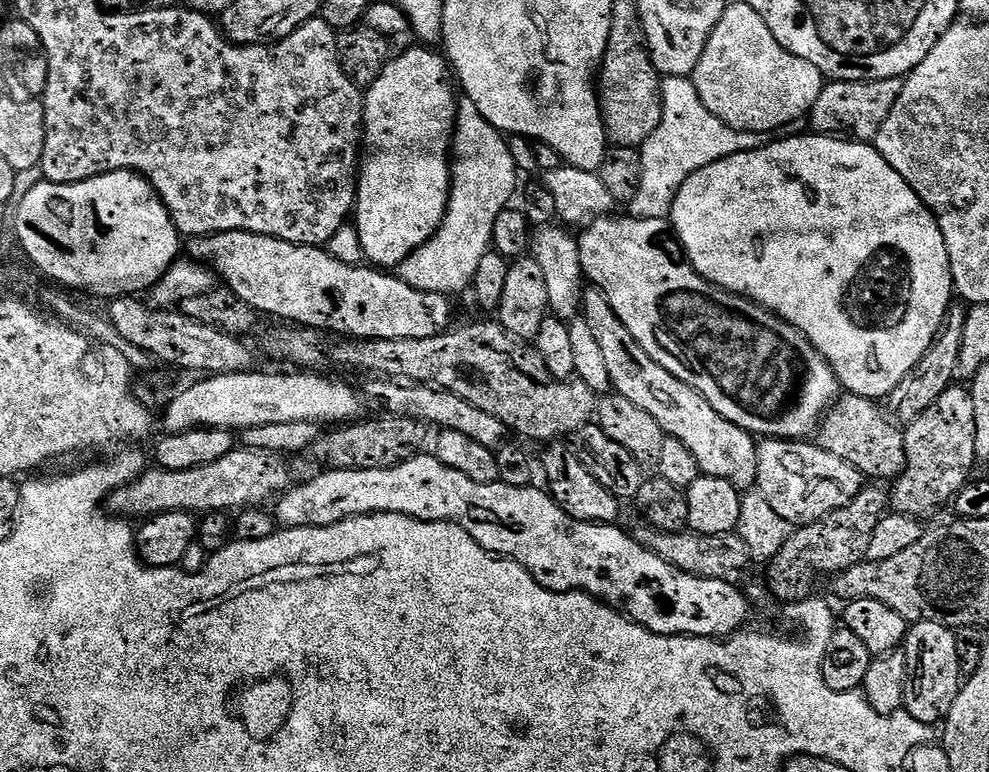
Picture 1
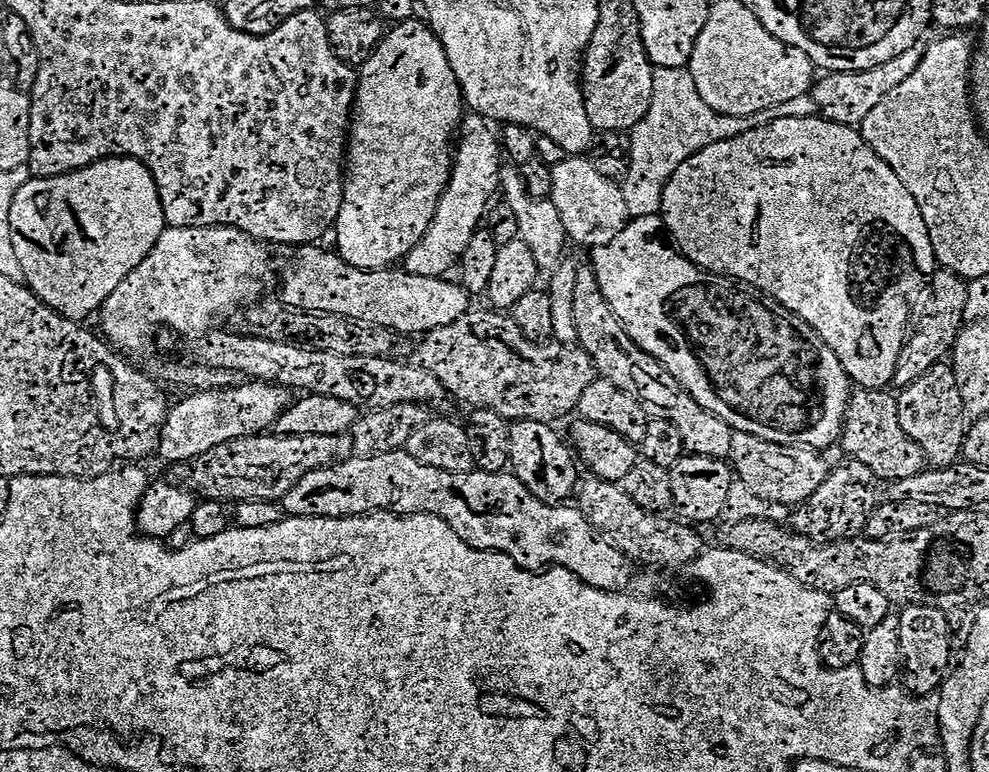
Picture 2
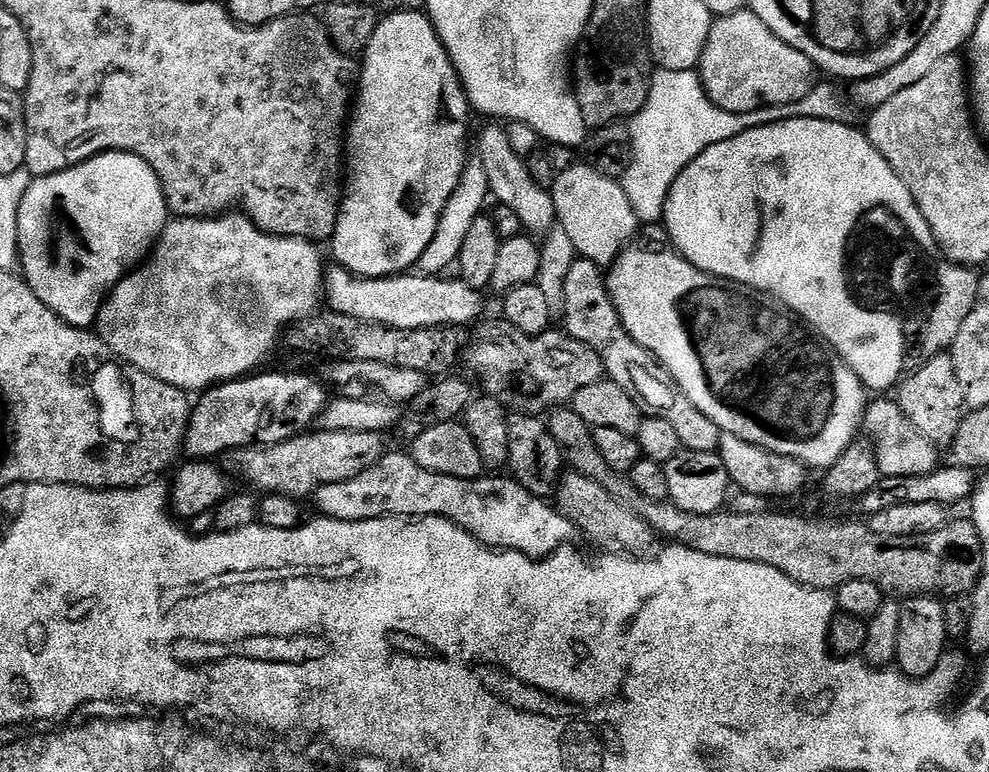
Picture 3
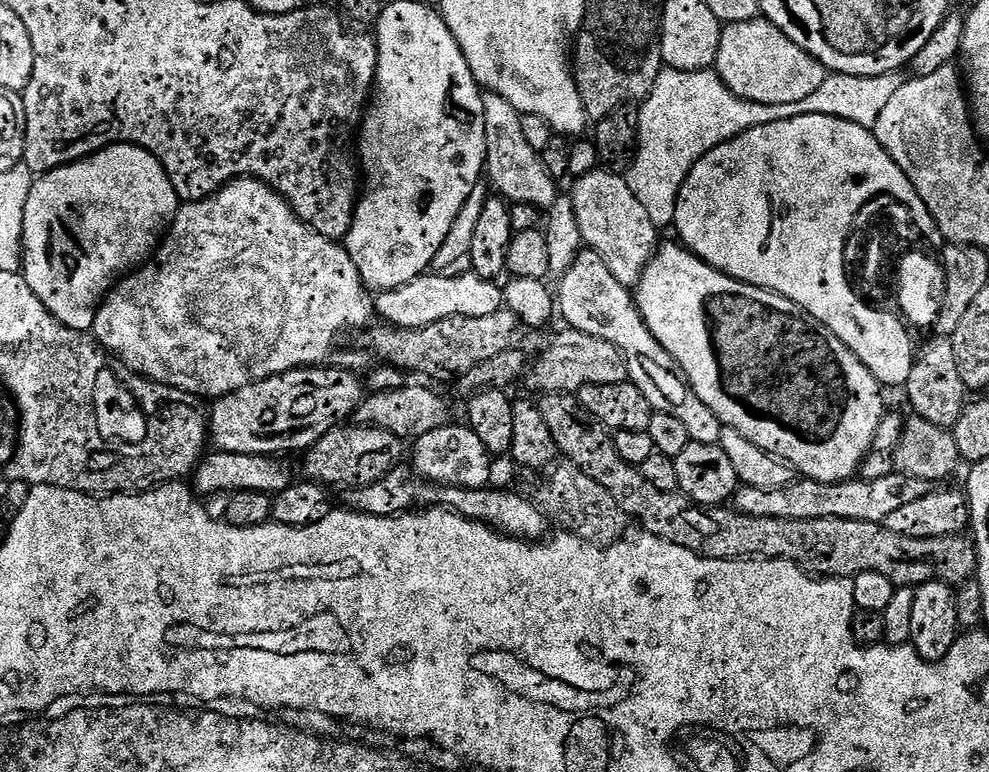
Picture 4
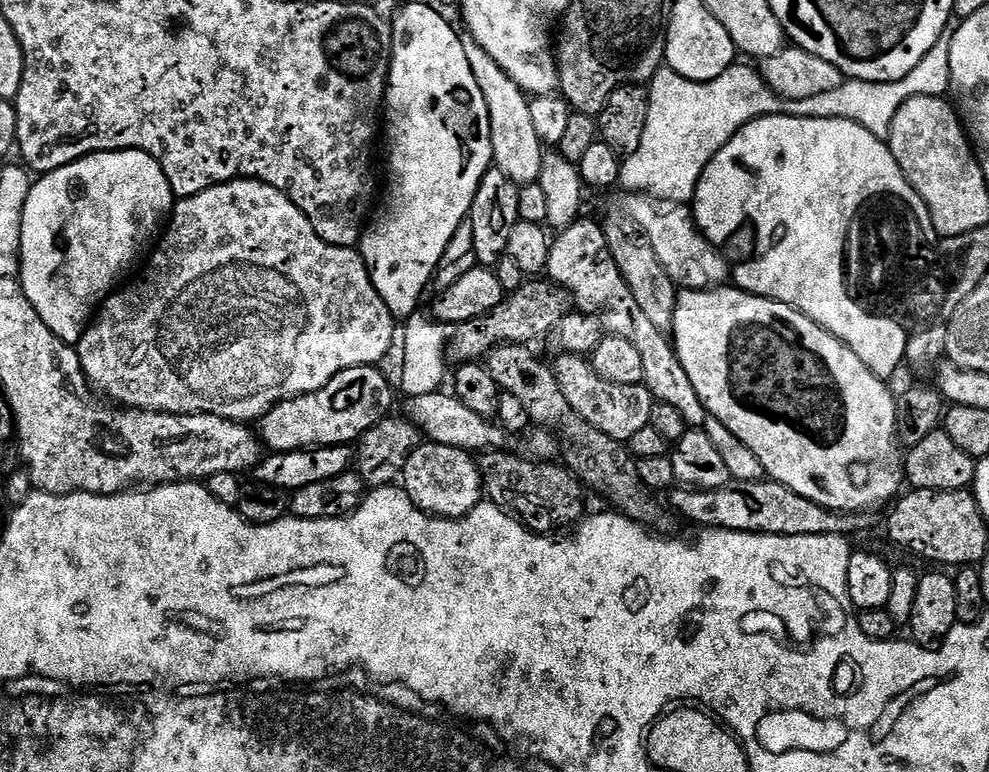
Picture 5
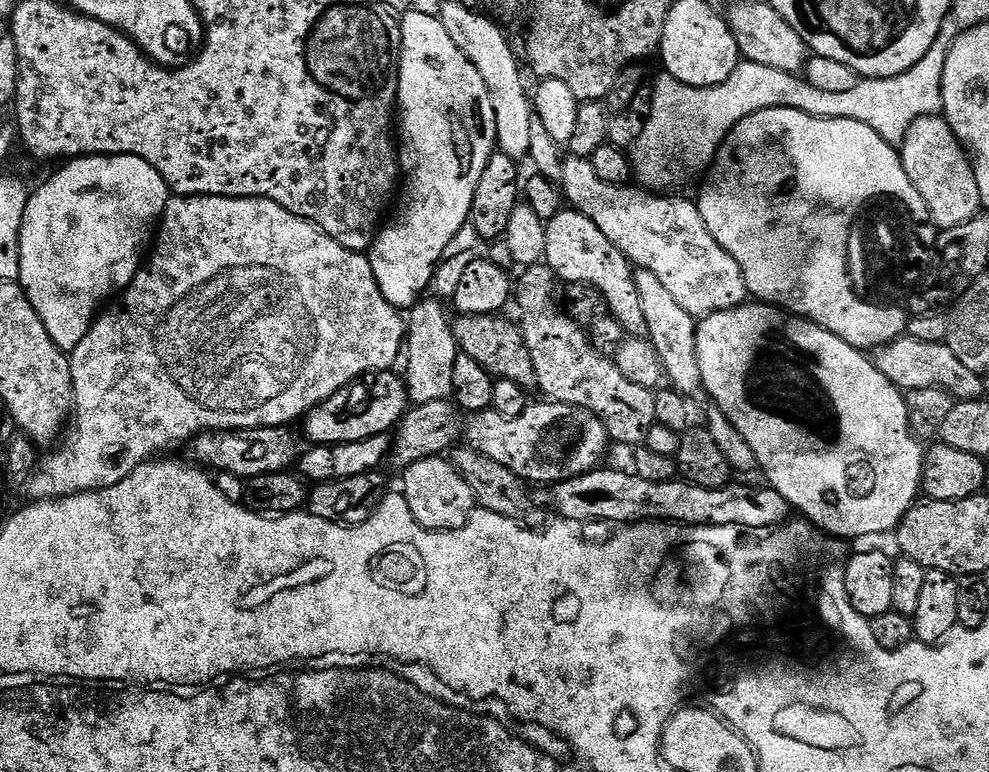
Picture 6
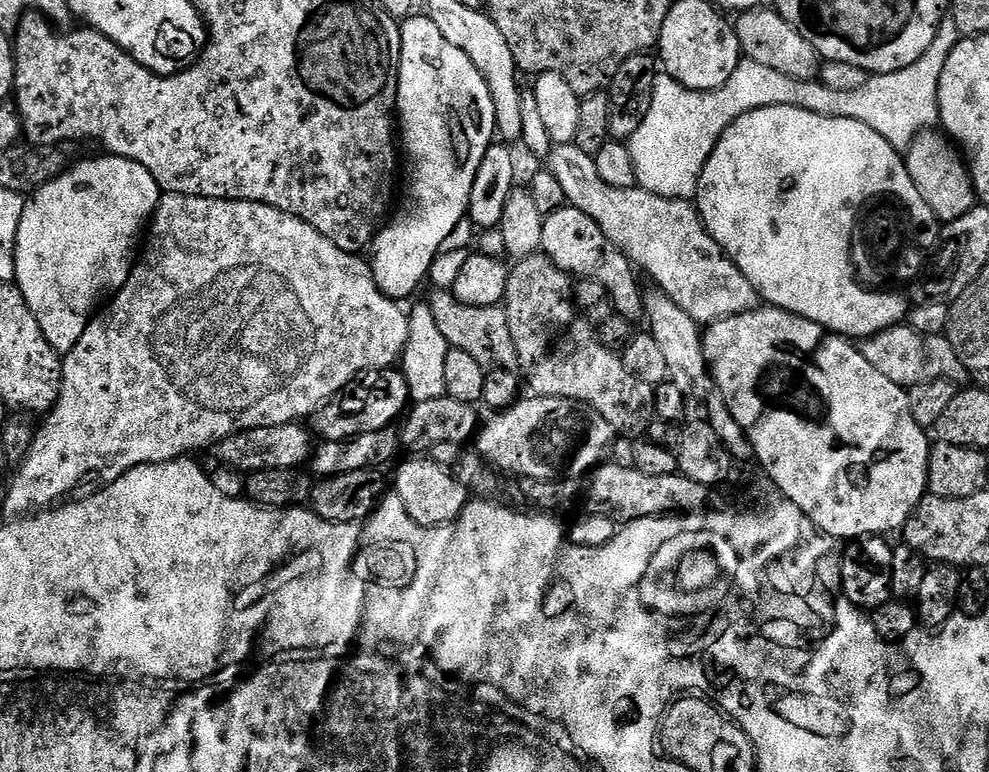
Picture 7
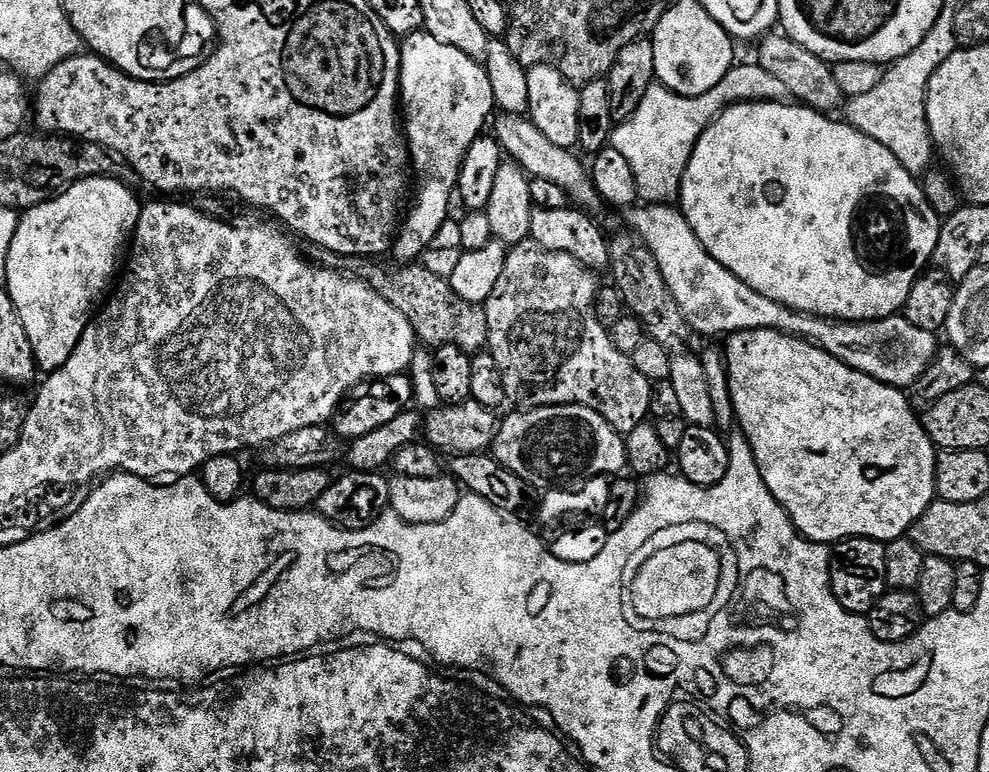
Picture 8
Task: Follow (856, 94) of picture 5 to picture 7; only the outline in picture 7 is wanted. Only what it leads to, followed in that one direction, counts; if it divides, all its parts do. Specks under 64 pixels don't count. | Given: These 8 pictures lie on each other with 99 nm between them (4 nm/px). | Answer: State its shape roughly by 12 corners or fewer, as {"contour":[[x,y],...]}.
{"contour":[[953,25],[908,68],[849,92],[818,82],[818,114],[862,122],[907,150],[939,125]]}

